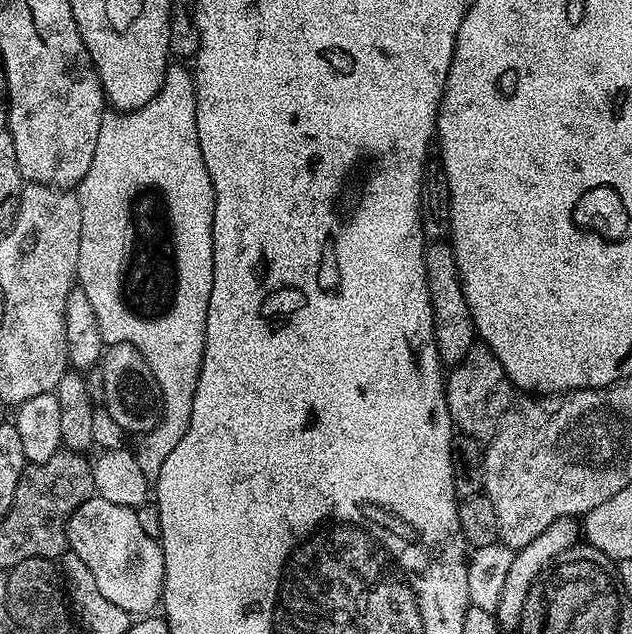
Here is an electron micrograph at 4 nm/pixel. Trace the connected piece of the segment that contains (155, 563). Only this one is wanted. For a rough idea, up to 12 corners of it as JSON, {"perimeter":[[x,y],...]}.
{"perimeter":[[92,496],[67,545],[132,616],[160,605],[159,539],[130,506]]}

